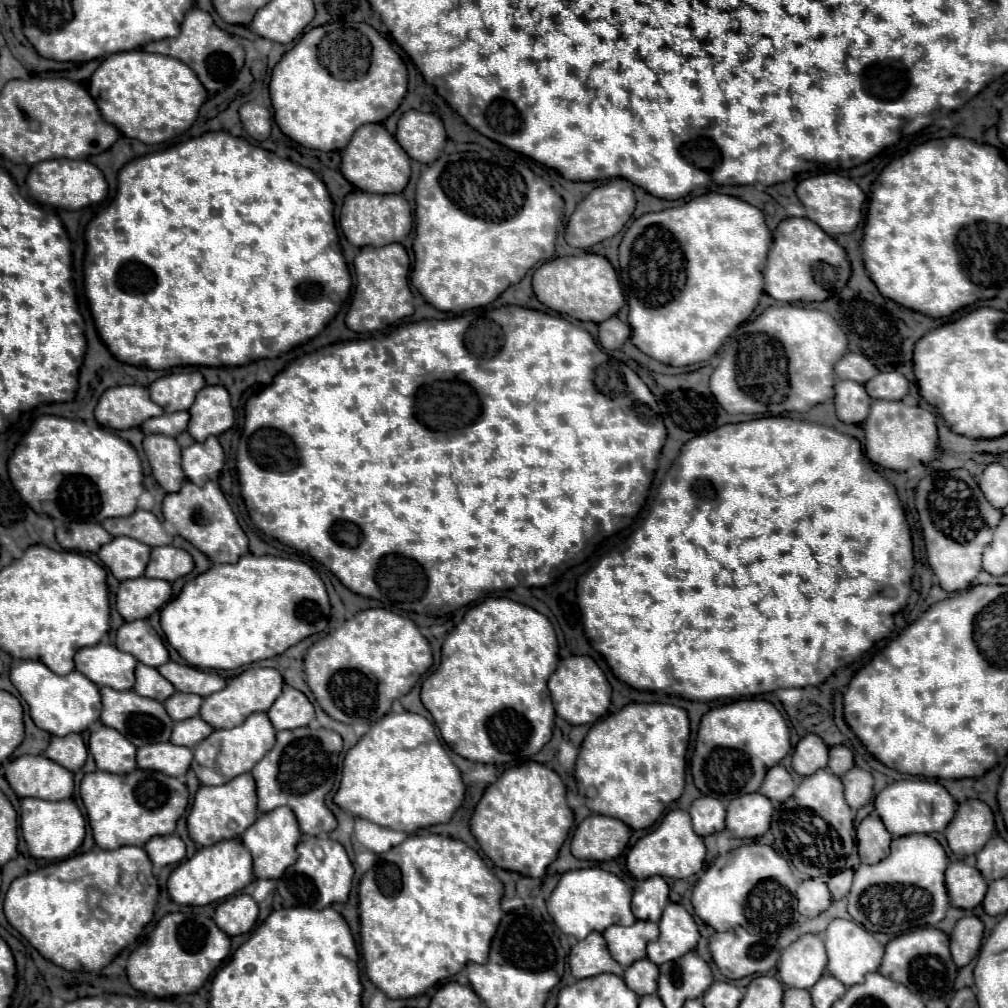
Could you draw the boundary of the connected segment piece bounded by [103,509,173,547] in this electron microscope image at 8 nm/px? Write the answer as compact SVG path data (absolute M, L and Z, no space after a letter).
M137 509L129 517L105 519L103 527L113 537L115 535L125 535L125 537L137 539L137 541L141 541L141 543L145 543L149 547L171 545L171 541L173 541L173 537L157 521L157 517L151 511L143 511L143 509Z

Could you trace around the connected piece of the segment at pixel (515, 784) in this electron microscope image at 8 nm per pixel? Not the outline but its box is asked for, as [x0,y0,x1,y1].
[471,761,573,879]

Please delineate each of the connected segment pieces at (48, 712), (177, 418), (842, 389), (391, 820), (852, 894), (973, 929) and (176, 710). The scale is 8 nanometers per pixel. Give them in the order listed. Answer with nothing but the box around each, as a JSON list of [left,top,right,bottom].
[[9,661,101,735],[141,411,189,437],[835,381,871,423],[333,713,465,833],[847,835,949,935],[951,917,983,967],[163,693,203,721]]

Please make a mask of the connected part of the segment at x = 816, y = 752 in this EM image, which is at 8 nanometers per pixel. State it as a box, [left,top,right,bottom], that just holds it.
[793,735,827,775]

